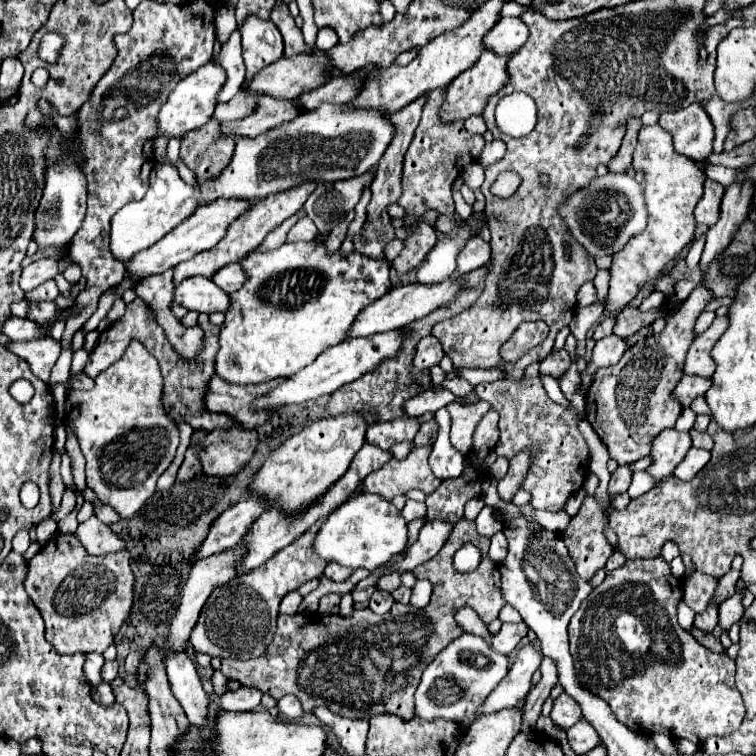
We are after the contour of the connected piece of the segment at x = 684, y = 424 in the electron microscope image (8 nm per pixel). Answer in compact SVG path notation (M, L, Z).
M684 408L676 422L675 429L688 432L694 426L695 420L696 414L690 408Z

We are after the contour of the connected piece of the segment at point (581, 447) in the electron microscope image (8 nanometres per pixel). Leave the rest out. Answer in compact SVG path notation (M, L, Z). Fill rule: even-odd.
M570 368L560 378L560 388L564 396L572 402L572 410L562 408L554 404L546 392L540 378L524 378L522 382L512 380L496 380L496 382L484 382L474 388L474 394L480 400L490 402L494 410L500 414L500 440L496 444L496 454L512 458L522 448L534 446L540 450L536 462L532 464L522 488L532 494L530 504L538 510L550 510L558 512L562 510L566 498L580 490L584 484L584 478L588 474L588 446L582 438L582 434L576 428L576 414L584 412L586 402L584 396L576 392L576 386L580 382L580 376L576 368Z

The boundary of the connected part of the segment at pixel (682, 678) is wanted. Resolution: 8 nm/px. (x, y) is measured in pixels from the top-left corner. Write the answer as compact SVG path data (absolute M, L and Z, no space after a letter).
M662 556L652 558L652 560L628 560L624 566L606 572L606 578L600 586L594 588L594 592L590 592L590 596L586 600L582 600L578 612L572 616L570 626L568 626L568 636L570 636L570 654L574 656L574 670L578 672L578 682L584 688L590 688L590 692L594 692L596 696L602 696L602 700L606 700L610 704L610 710L614 712L614 716L626 724L630 730L642 734L642 736L652 736L652 734L666 734L672 740L690 740L696 746L702 746L706 742L706 738L710 736L730 736L732 732L738 730L742 716L744 716L744 704L742 704L742 696L734 684L734 660L728 658L726 654L716 654L708 648L702 648L702 644L696 644L694 636L690 636L690 632L682 630L678 620L676 620L676 608L682 600L682 580L676 578L670 570L670 564L666 560L662 560Z

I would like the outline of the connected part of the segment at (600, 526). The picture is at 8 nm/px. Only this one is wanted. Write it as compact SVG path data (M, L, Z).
M586 496L580 510L578 510L578 514L574 518L570 518L568 528L564 532L560 532L560 540L564 540L566 548L570 550L570 558L574 560L576 572L582 580L590 580L596 570L604 568L606 560L614 552L608 538L606 538L606 534L604 534L606 526L608 526L608 516L602 512L602 508L598 506L598 502L592 496Z

